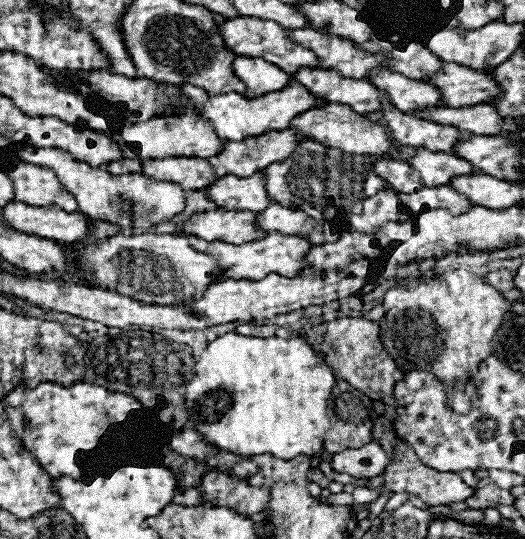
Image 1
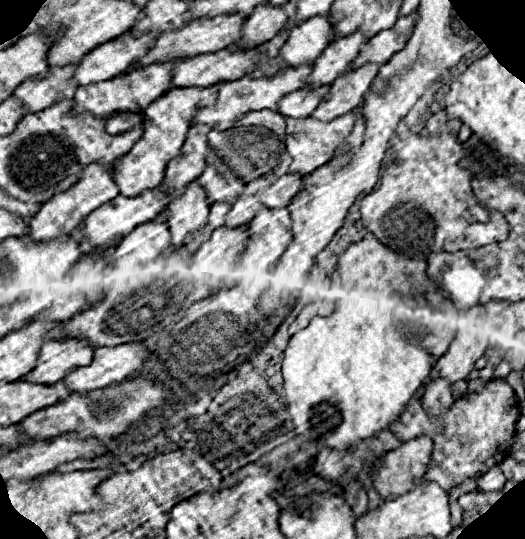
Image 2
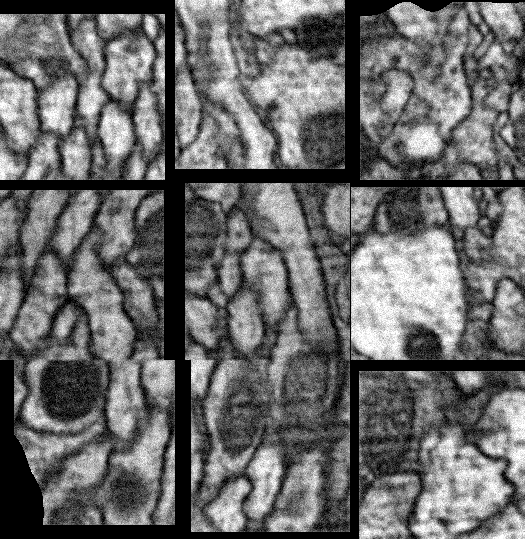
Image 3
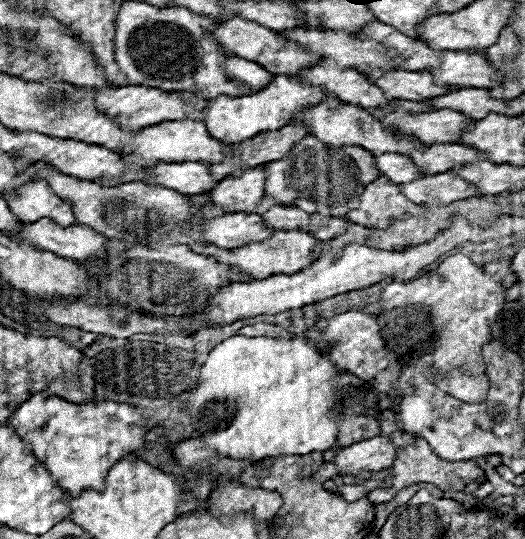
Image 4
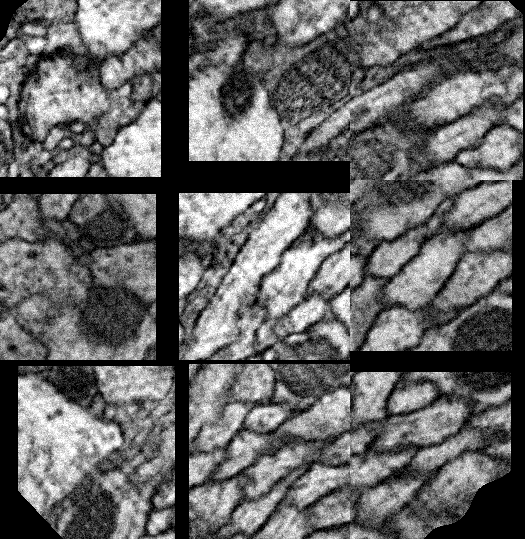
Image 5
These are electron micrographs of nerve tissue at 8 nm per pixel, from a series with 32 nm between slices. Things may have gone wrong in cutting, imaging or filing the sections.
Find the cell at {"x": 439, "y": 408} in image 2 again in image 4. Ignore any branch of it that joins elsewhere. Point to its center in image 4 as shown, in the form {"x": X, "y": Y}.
{"x": 327, "y": 471}

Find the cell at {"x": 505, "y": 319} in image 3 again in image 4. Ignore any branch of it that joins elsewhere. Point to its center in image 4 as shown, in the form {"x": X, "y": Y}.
{"x": 228, "y": 497}

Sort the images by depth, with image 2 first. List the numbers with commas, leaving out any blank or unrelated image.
2, 3, 4, 5, 1

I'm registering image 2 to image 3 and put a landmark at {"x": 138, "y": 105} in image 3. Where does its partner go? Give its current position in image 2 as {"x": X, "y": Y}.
{"x": 339, "y": 44}

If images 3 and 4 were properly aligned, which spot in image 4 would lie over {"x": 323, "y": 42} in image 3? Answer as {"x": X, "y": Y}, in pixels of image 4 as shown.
{"x": 503, "y": 330}

